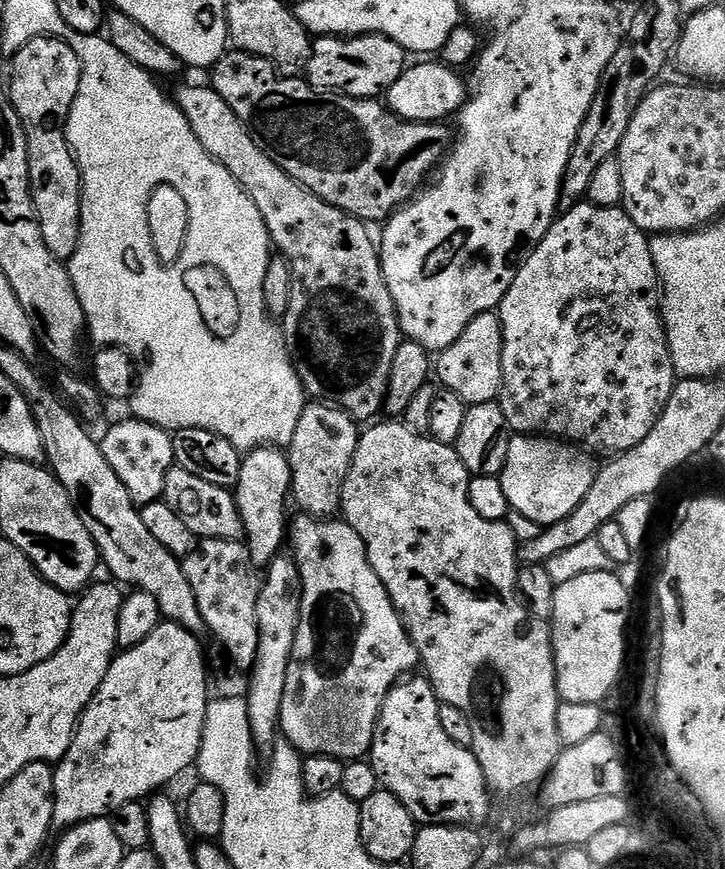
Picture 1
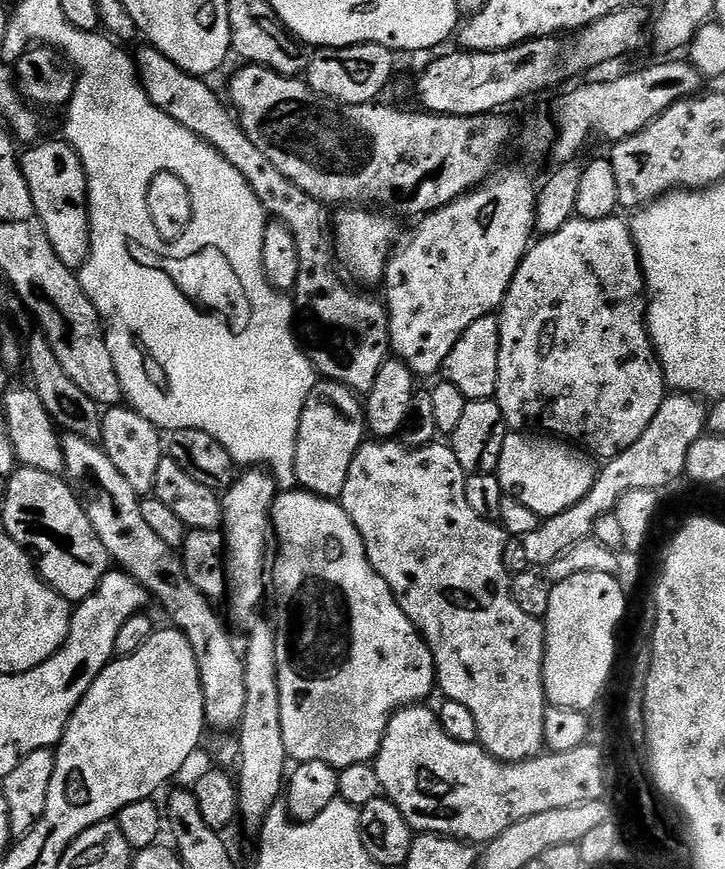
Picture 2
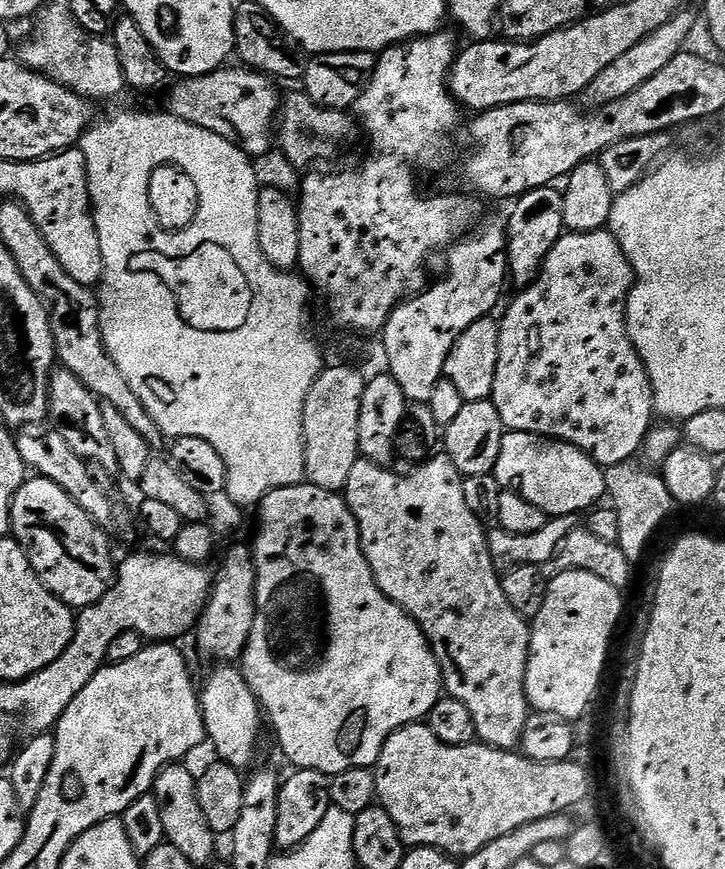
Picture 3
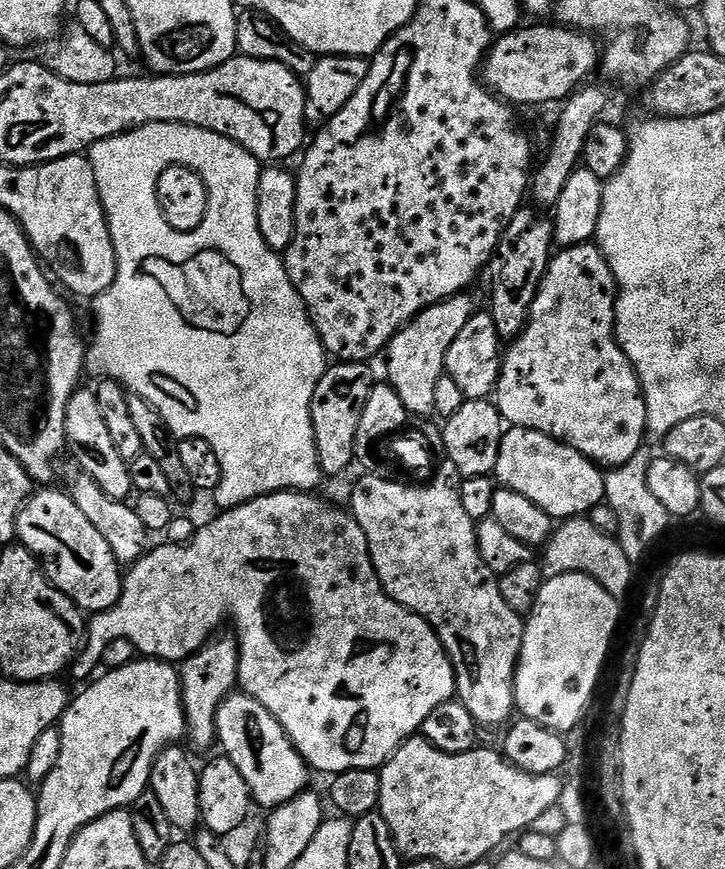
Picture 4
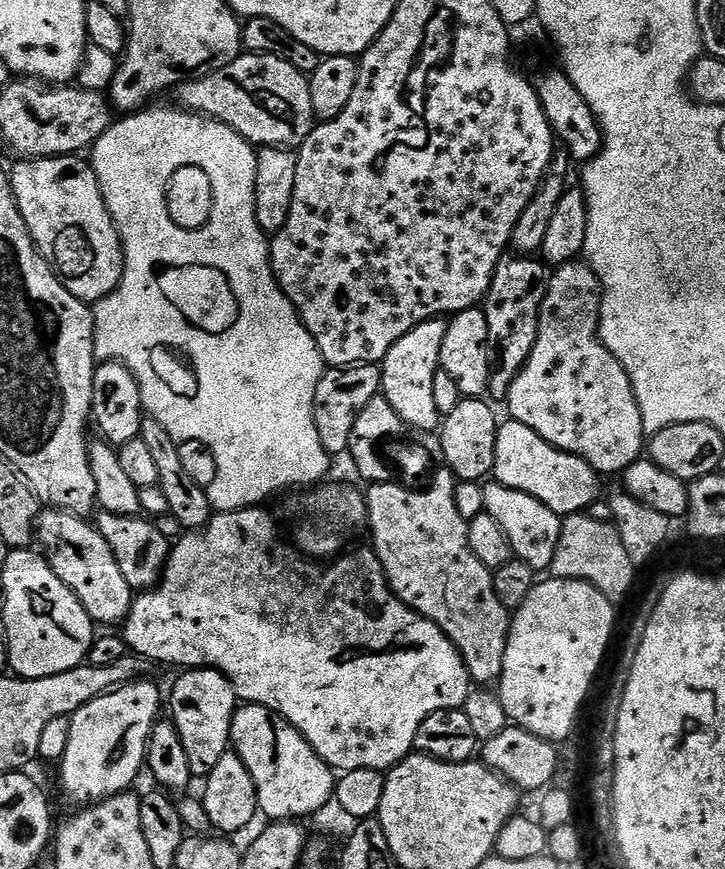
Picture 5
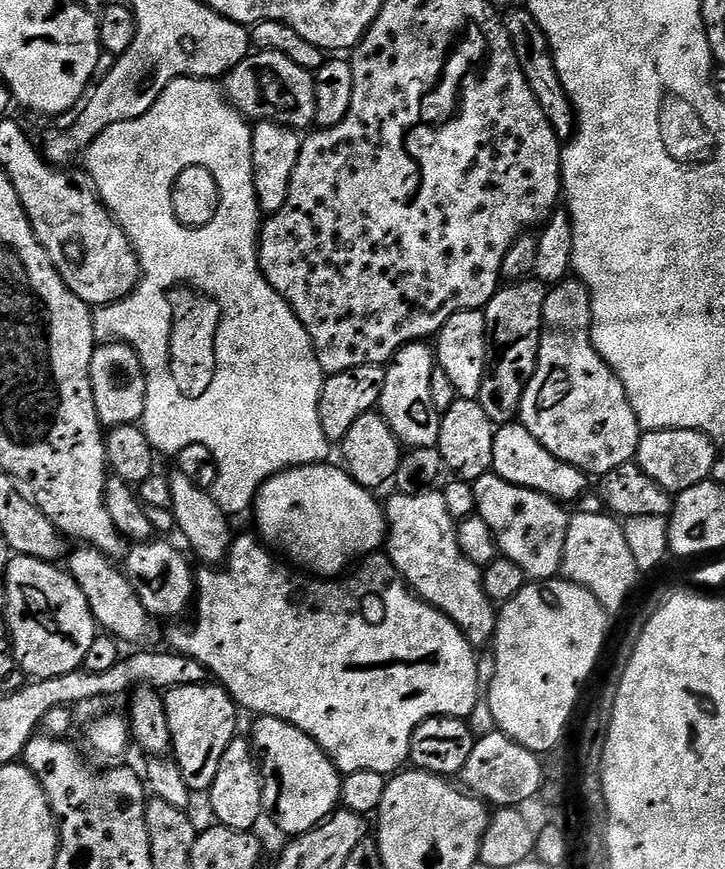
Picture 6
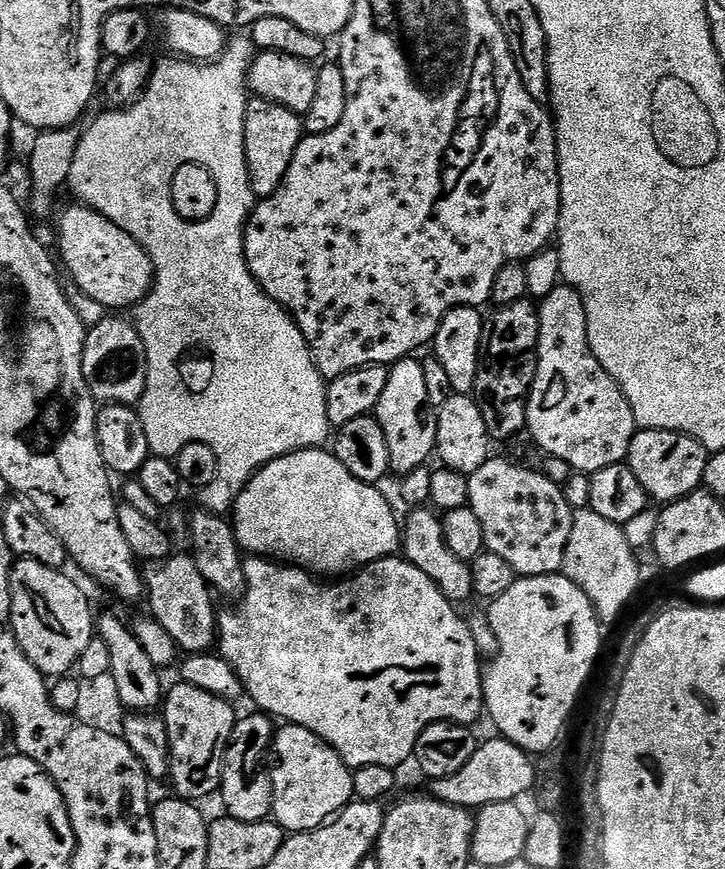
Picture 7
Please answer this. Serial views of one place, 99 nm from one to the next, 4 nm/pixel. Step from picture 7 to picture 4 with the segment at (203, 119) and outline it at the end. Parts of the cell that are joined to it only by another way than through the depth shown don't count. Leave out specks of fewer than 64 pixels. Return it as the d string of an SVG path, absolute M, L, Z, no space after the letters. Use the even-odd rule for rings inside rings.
M147 124L134 128L130 132L121 132L98 142L90 150L90 159L94 178L98 186L100 201L104 207L104 217L108 219L110 238L116 251L116 277L114 282L101 296L95 297L96 304L96 337L90 340L90 364L97 368L107 379L123 384L129 393L146 398L158 414L166 422L173 437L202 438L214 446L214 454L218 454L218 466L222 466L222 478L216 488L214 499L217 509L227 510L240 504L250 502L259 496L275 492L307 492L311 493L322 481L318 450L314 442L314 426L312 425L312 399L318 382L324 376L326 353L316 327L308 317L308 307L302 302L298 290L294 290L294 282L290 282L288 272L284 268L283 259L266 246L262 238L262 230L258 230L258 182L262 171L261 161L255 160L240 144L235 144L222 134L214 134L205 128L195 128L189 124ZM182 164L192 168L204 177L204 185L208 191L208 209L202 226L192 232L179 232L166 222L158 202L158 178L168 168Z

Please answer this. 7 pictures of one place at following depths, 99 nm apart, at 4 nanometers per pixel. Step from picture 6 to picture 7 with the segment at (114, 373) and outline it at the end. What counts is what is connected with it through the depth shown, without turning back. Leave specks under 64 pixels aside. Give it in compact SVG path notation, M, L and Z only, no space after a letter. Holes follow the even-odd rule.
M108 314L105 320L87 329L84 338L84 361L82 374L86 378L86 386L92 396L101 405L126 404L139 405L146 390L146 374L148 373L148 356L144 352L144 343L140 337L140 329L135 323L123 320L123 315Z

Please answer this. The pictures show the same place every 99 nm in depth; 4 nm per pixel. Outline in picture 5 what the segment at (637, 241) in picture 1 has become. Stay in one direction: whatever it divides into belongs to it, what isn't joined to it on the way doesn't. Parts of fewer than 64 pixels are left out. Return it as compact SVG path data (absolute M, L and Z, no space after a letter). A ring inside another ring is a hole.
M587 262L561 264L549 275L546 298L540 307L538 338L534 342L534 350L530 354L526 366L518 374L518 378L514 378L514 382L510 386L506 407L512 411L509 412L511 419L530 426L530 430L534 430L539 436L546 438L546 442L550 442L558 450L569 452L578 458L582 458L595 472L622 474L635 460L641 459L642 453L646 448L642 414L638 410L638 402L634 398L634 390L632 389L630 378L626 374L626 370L622 370L622 362L618 362L618 358L614 358L614 354L610 354L610 350L606 350L606 346L600 341L600 279L596 277L594 270Z

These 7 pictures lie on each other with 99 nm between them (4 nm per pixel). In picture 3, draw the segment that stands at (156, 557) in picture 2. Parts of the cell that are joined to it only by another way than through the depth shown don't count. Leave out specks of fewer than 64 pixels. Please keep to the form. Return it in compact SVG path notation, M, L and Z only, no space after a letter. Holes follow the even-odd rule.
M216 666L212 673L208 676L204 688L199 693L200 711L204 713L204 731L207 739L212 740L212 744L216 747L216 752L221 761L233 766L245 766L252 760L252 755L256 752L256 739L260 736L260 720L262 724L262 709L260 701L252 692L247 680L244 679L244 673L236 666Z

